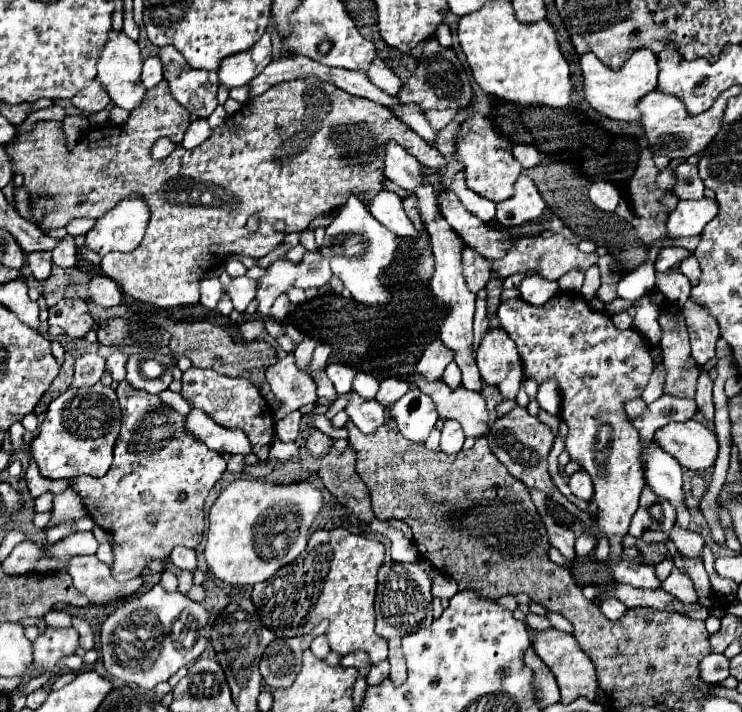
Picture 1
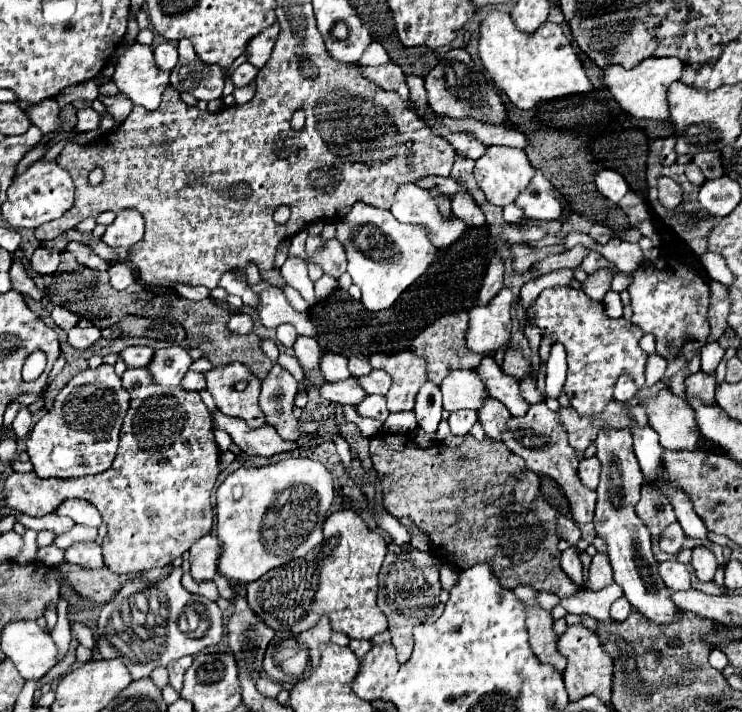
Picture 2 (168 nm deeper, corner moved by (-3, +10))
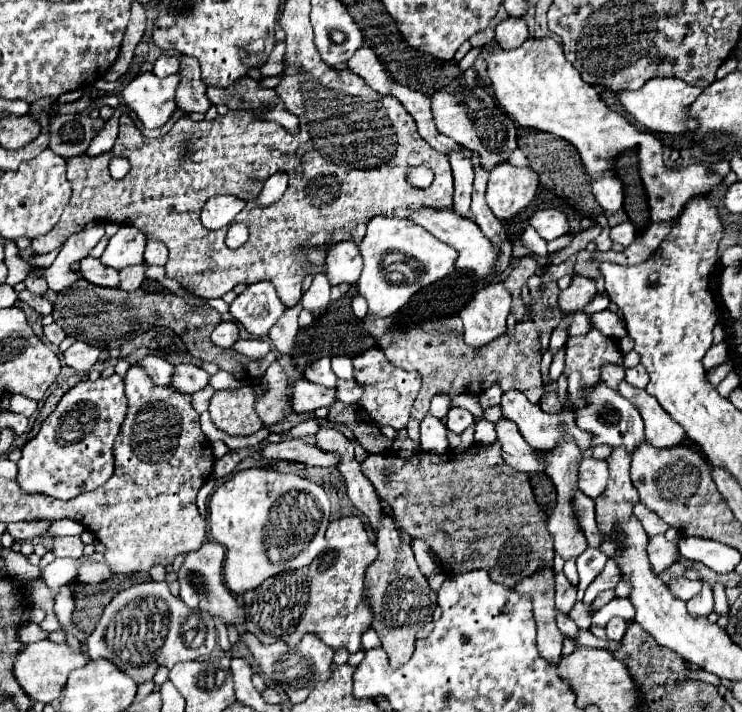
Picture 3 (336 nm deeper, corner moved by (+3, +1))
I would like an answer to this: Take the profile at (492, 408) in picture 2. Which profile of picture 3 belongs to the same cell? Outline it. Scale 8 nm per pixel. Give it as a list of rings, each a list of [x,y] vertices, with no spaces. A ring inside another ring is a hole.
[[[501,419],[495,425],[495,429],[497,429],[499,443],[503,447],[503,459],[515,471],[535,473],[535,471],[543,471],[545,469],[545,461],[541,461],[537,451],[529,443],[525,443],[523,435],[519,433],[519,427],[513,421]]]

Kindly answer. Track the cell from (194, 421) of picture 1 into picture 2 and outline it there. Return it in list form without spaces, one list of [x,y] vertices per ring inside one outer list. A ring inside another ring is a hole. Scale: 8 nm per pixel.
[[[215,410],[211,414],[215,430],[225,430],[231,440],[245,452],[245,454],[259,454],[259,456],[275,456],[281,452],[295,450],[295,442],[285,442],[277,434],[277,430],[271,424],[265,424],[263,428],[249,428],[245,420],[225,416],[221,410]]]

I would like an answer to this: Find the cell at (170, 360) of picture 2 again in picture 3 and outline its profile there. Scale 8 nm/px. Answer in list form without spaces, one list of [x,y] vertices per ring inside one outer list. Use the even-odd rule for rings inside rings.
[[[177,365],[175,367],[175,379],[173,379],[173,389],[181,391],[181,393],[195,393],[203,387],[209,385],[211,375],[207,371],[203,371],[201,367],[195,365]]]

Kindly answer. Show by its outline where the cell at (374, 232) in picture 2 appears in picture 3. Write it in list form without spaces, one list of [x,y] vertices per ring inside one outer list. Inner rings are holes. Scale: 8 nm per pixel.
[[[373,217],[367,225],[367,235],[359,245],[365,267],[357,281],[357,291],[367,299],[369,313],[387,317],[397,313],[409,303],[409,299],[423,287],[443,279],[455,269],[457,251],[439,239],[435,239],[427,229],[409,219],[387,219]]]

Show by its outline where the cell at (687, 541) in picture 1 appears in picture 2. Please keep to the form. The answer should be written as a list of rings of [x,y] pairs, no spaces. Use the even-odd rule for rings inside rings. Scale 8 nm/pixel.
[[[695,546],[691,562],[693,562],[697,578],[701,582],[711,582],[713,580],[713,574],[715,574],[715,568],[717,568],[717,558],[715,558],[715,554],[709,548]]]

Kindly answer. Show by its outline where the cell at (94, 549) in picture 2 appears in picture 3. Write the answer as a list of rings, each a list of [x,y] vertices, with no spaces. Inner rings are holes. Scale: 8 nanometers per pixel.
[[[79,536],[53,537],[53,553],[55,557],[83,557],[84,543]]]

